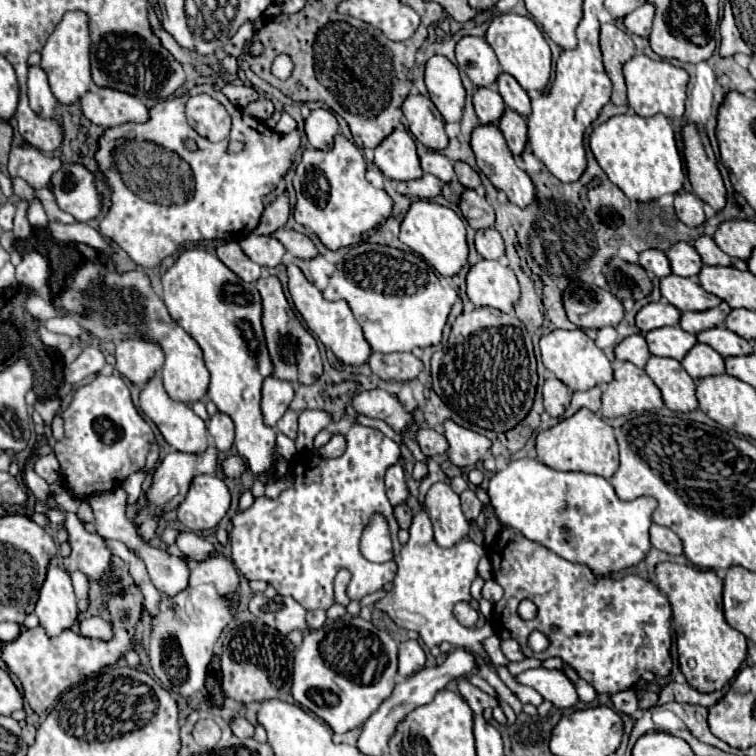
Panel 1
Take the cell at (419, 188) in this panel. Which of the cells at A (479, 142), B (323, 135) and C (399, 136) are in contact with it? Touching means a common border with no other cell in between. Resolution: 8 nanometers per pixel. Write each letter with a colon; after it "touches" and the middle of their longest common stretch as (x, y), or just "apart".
A: apart
B: apart
C: touches (410, 179)

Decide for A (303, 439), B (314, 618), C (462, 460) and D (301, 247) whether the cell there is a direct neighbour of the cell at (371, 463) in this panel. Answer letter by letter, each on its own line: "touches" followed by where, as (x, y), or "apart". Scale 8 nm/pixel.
A: touches (305, 451)
B: touches (317, 609)
C: apart
D: apart

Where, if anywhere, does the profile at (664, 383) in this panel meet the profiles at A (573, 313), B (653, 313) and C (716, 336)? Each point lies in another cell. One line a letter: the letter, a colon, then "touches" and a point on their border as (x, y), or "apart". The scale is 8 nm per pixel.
A: apart
B: apart
C: apart

